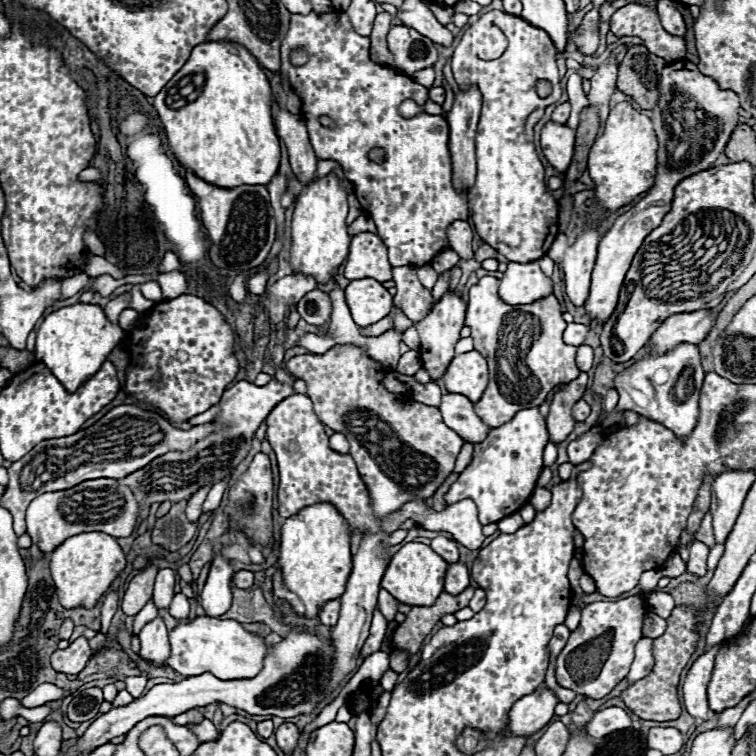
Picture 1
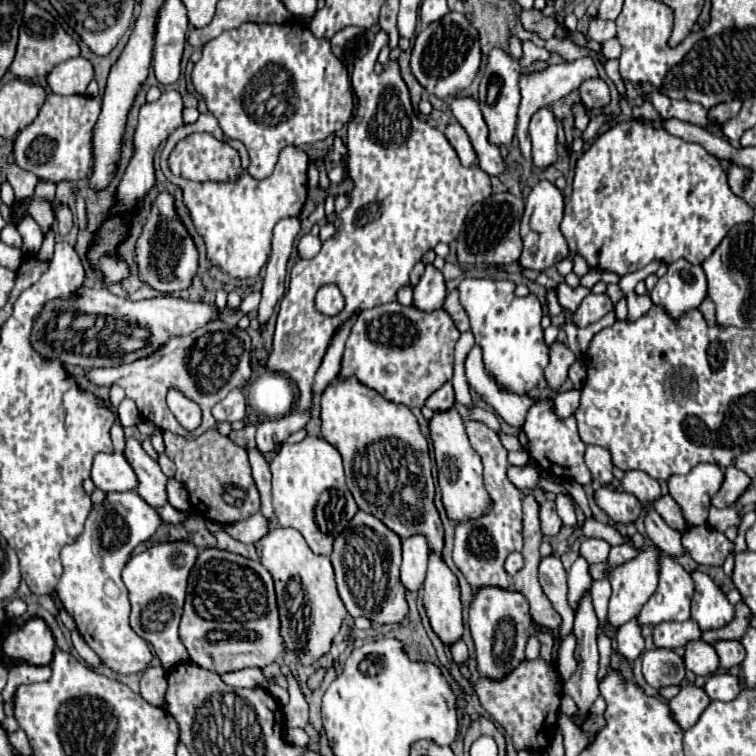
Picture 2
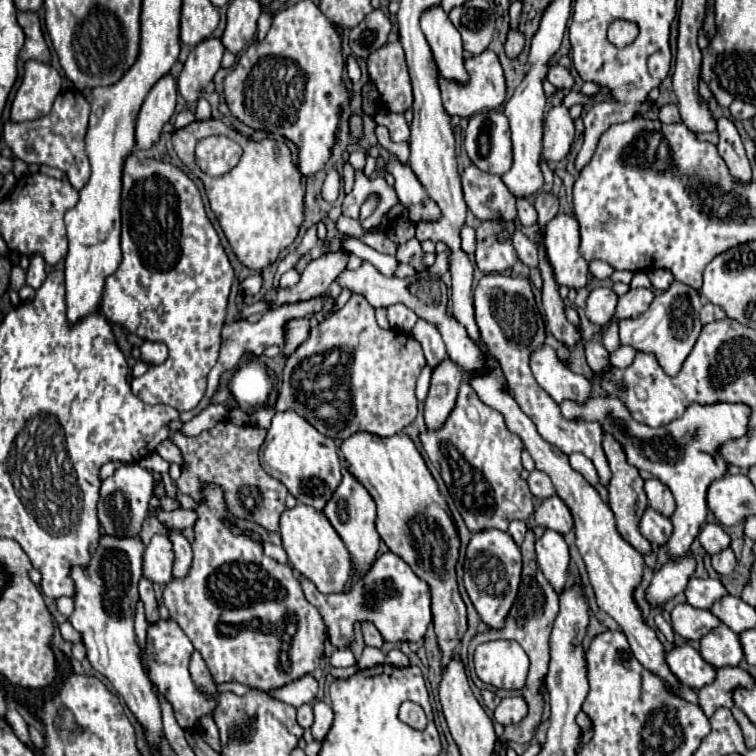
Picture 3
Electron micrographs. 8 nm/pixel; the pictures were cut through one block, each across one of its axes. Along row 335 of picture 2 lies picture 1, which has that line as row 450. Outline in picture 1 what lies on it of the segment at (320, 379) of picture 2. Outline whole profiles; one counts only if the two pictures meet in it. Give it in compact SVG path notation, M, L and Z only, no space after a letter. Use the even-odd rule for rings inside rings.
M334 432L330 436L330 446L340 454L348 454L348 448L350 448L348 440L346 440L346 436L342 436L342 432Z

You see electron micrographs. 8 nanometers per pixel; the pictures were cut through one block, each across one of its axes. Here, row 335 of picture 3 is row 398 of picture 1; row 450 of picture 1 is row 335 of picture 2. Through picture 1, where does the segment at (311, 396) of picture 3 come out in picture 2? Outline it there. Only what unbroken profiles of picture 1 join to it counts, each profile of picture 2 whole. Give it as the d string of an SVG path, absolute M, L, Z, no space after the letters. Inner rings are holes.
M398 302L362 310L346 342L340 376L356 376L386 400L422 408L426 398L452 378L454 344L460 332L446 310L422 312Z

